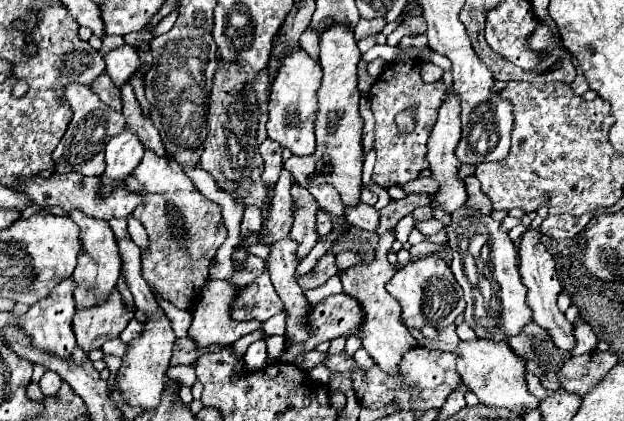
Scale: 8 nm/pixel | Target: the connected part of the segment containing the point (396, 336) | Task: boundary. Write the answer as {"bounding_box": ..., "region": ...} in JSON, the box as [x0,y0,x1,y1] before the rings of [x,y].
{"bounding_box":[341,230,417,374],"region":[[[395,230],[383,232],[379,236],[379,246],[377,246],[377,254],[375,260],[369,262],[365,268],[353,266],[341,272],[341,282],[343,282],[343,292],[353,296],[363,312],[365,312],[365,324],[361,326],[361,340],[363,340],[363,348],[369,352],[369,356],[379,364],[379,368],[387,374],[399,374],[399,362],[403,358],[403,354],[411,348],[417,346],[417,340],[409,334],[407,326],[401,320],[401,306],[399,302],[395,302],[389,292],[385,290],[387,280],[391,278],[391,274],[397,271],[397,268],[387,262],[387,252],[391,250],[395,242]]]}

